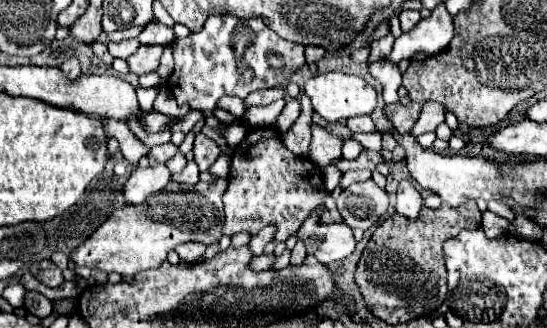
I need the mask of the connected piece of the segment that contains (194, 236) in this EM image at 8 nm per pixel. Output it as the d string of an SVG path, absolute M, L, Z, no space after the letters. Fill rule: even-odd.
M227 179L217 183L181 185L171 183L163 193L151 195L141 205L123 205L117 209L83 245L71 251L73 265L85 265L89 269L101 269L105 273L119 273L133 277L139 271L159 267L167 253L181 243L199 241L211 245L223 235L223 193L227 191Z

